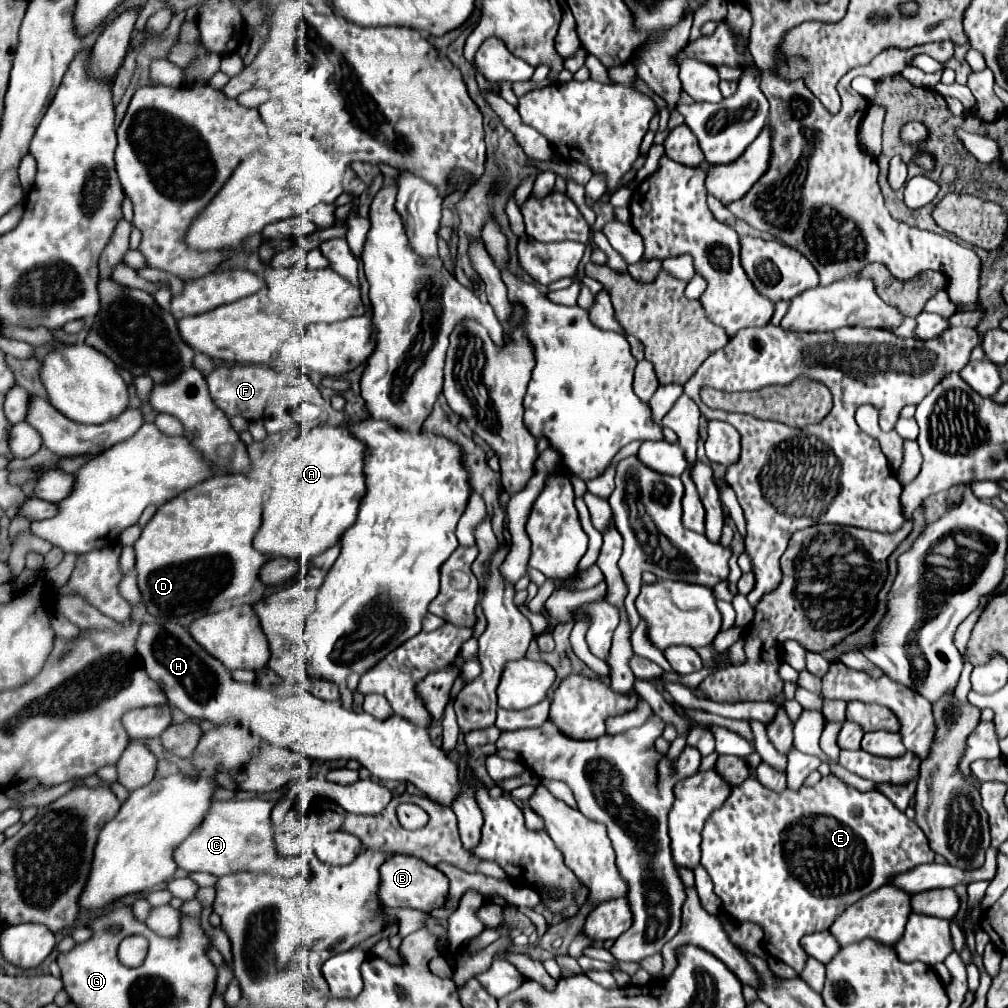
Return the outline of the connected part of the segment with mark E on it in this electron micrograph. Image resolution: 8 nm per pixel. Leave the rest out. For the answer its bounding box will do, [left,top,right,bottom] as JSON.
[700,774,936,974]

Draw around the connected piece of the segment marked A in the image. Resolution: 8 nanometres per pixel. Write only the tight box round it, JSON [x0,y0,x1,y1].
[254,426,368,564]

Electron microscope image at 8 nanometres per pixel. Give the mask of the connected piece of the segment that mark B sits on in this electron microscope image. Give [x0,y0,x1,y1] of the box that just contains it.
[378,854,448,912]

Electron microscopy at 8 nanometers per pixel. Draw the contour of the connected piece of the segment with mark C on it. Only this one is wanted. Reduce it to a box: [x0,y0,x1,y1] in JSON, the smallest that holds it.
[174,800,308,876]

